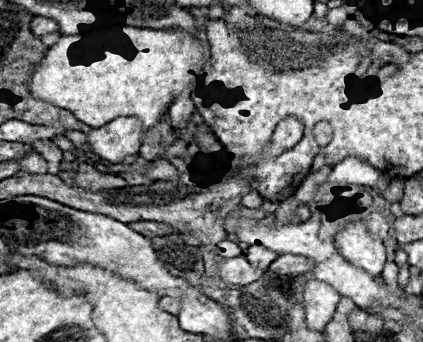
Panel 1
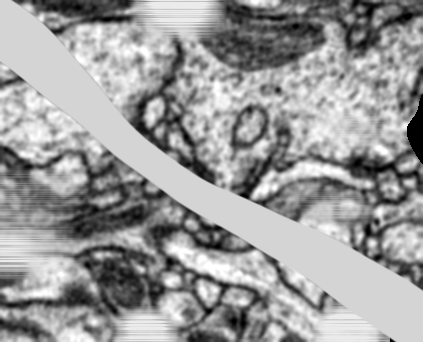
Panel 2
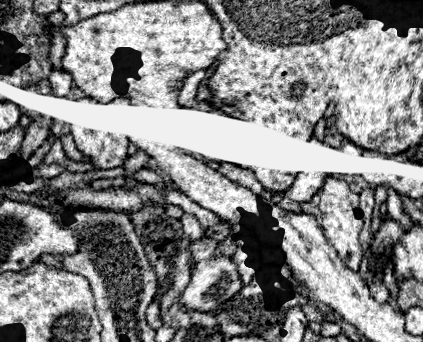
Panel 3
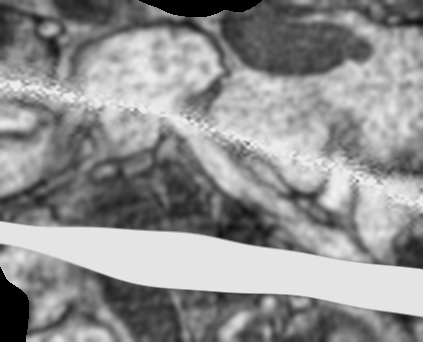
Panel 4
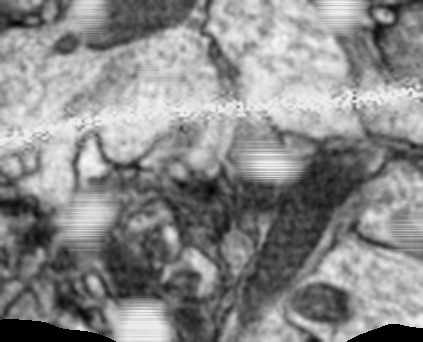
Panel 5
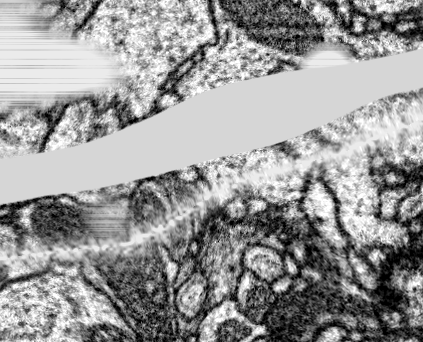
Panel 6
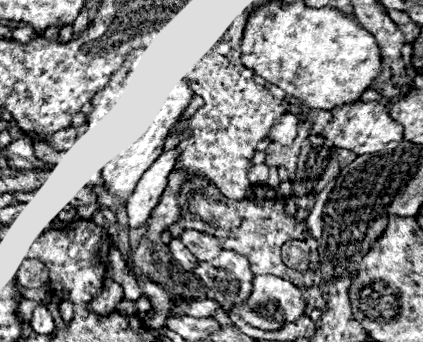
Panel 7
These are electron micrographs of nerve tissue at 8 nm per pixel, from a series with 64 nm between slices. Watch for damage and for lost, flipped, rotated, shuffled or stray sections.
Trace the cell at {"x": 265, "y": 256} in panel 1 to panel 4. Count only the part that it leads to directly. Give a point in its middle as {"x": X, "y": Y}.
{"x": 278, "y": 314}

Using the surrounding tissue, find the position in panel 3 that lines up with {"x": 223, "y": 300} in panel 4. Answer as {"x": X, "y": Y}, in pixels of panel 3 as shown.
{"x": 193, "y": 259}

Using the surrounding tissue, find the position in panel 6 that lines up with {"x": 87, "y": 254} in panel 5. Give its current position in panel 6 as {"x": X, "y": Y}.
{"x": 341, "y": 313}

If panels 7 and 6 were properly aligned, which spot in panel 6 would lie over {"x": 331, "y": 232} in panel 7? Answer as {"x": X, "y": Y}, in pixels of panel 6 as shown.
{"x": 153, "y": 281}

